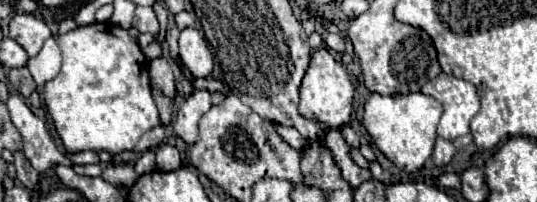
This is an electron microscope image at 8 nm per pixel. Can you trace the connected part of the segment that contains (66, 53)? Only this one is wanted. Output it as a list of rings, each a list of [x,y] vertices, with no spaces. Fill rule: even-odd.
[[[94,22],[88,26],[78,26],[76,30],[70,30],[66,34],[56,34],[56,40],[62,50],[62,70],[54,80],[50,80],[44,86],[42,96],[66,150],[68,152],[106,150],[110,154],[134,150],[140,136],[160,124],[158,110],[150,94],[148,60],[138,48],[136,40],[128,34],[128,30],[112,22],[106,24]]]

